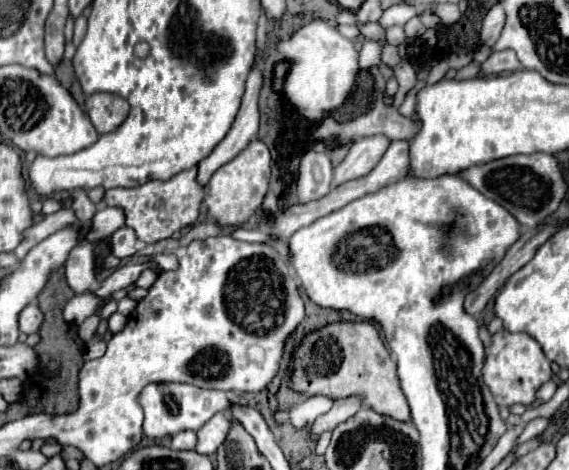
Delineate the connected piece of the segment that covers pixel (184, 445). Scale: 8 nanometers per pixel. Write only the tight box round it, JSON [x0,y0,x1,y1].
[167,431,197,449]

